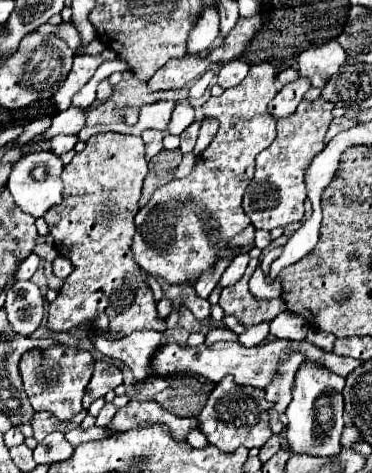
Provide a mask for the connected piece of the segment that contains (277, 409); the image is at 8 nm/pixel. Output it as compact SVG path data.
M292 353L284 363L280 363L278 371L280 375L264 389L266 391L266 401L274 403L274 406L269 411L270 426L274 434L280 434L284 425L278 421L280 413L286 411L290 399L292 399L292 389L294 389L294 375L302 363L304 355L302 353Z

